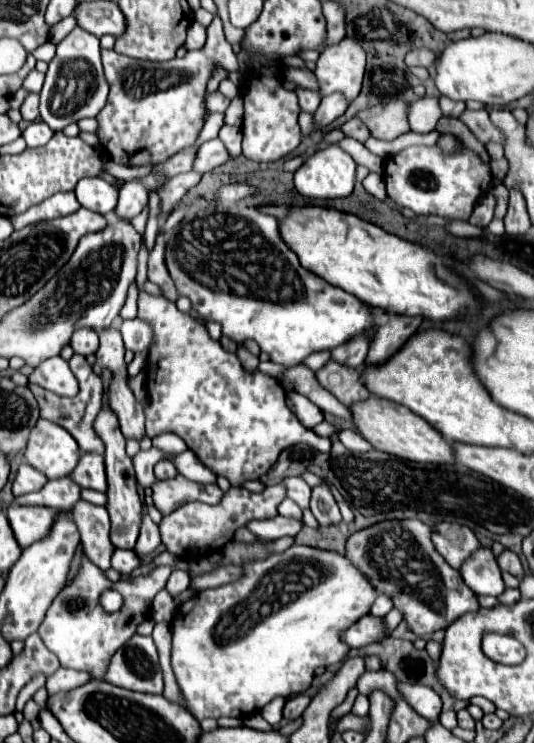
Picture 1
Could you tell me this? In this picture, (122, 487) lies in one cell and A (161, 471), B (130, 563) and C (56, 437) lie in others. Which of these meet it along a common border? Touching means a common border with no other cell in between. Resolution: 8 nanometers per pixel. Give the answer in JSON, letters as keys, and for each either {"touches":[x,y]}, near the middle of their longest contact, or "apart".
{"A":"apart","B":{"touches":[124,548]},"C":"apart"}

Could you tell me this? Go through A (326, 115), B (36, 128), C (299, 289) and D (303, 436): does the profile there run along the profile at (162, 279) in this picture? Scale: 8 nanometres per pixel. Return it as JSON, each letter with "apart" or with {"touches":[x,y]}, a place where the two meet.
{"A":"apart","B":"apart","C":{"touches":[167,268]},"D":{"touches":[169,299]}}

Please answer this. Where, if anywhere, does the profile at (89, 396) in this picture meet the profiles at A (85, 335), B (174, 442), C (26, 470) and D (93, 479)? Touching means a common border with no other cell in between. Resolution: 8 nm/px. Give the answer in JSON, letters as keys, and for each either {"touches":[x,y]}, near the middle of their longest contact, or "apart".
{"A":{"touches":[79,354]},"B":"apart","C":"apart","D":{"touches":[92,451]}}

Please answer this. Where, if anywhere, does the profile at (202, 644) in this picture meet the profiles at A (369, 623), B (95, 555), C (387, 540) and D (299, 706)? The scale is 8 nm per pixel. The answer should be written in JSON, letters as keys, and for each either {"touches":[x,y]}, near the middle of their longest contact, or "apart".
{"A":{"touches":[347,628]},"B":"apart","C":{"touches":[360,573]},"D":{"touches":[295,694]}}

